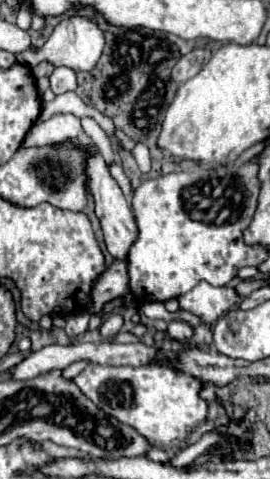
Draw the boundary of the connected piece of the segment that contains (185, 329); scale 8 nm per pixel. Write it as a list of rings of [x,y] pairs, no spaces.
[[[171,321],[167,333],[169,333],[173,339],[177,339],[177,341],[187,343],[187,341],[191,341],[191,337],[193,337],[193,327],[191,327],[189,323],[185,323],[185,321]]]

